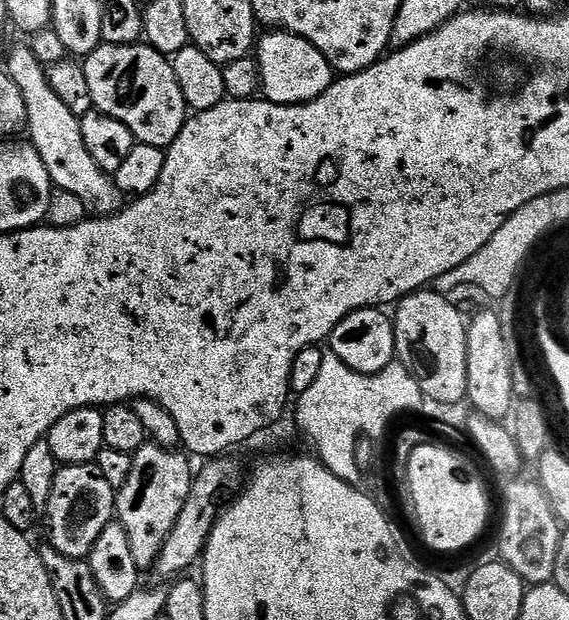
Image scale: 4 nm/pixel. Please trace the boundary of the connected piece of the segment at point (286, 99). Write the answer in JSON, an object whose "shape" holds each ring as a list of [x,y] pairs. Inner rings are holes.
{"shape":[[[267,31],[258,38],[257,60],[259,74],[263,79],[261,93],[264,98],[278,105],[304,105],[306,101],[317,99],[337,79],[331,64],[313,43],[301,39],[296,33]]]}

